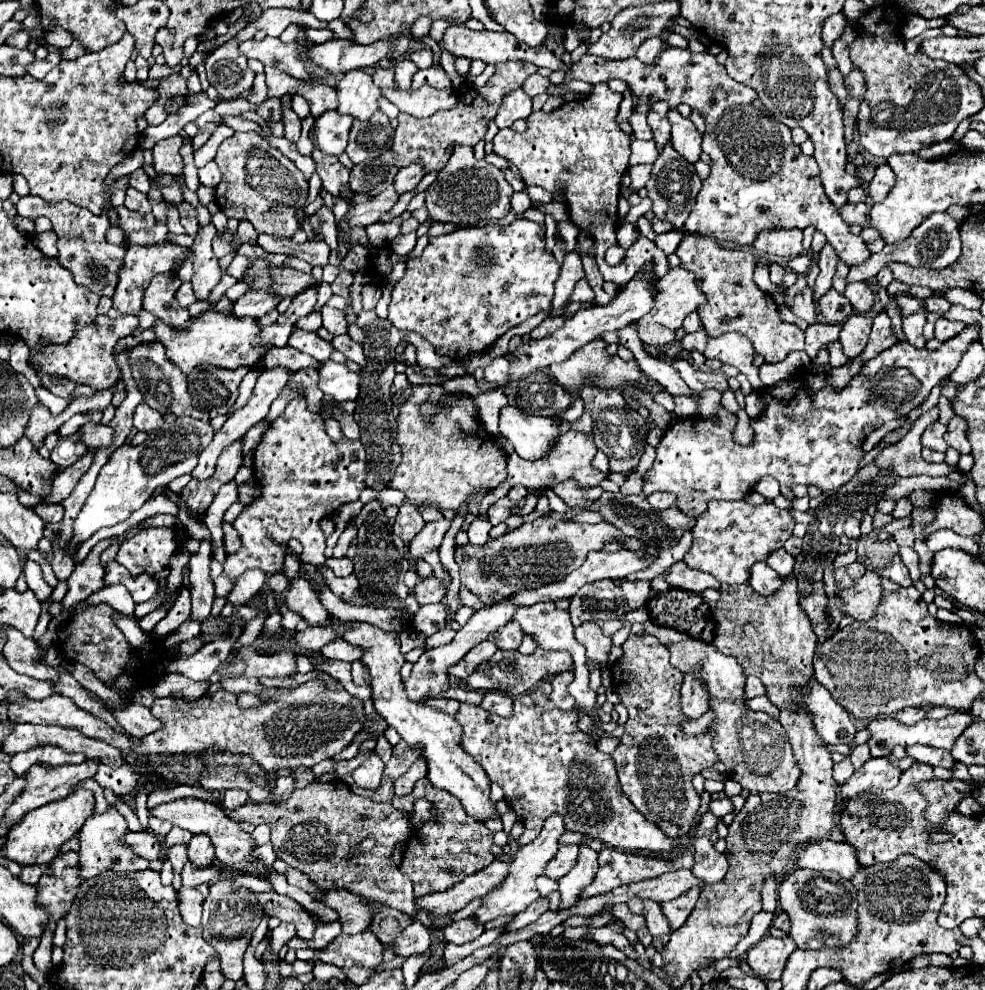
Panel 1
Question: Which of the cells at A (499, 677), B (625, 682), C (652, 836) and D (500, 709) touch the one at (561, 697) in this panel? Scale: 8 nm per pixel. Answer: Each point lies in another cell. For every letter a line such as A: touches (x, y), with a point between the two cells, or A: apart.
A: touches (559, 673)
B: apart
C: touches (552, 702)
D: apart

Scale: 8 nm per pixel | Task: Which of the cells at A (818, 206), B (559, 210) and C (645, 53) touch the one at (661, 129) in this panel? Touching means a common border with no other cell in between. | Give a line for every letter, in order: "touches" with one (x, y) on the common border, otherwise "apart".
A: touches (662, 101)
B: apart
C: apart

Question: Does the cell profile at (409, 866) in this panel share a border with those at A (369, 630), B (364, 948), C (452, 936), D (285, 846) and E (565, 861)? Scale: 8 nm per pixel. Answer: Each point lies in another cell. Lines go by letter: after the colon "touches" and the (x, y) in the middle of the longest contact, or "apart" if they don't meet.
A: touches (456, 800)
B: apart
C: apart
D: touches (409, 878)
E: apart

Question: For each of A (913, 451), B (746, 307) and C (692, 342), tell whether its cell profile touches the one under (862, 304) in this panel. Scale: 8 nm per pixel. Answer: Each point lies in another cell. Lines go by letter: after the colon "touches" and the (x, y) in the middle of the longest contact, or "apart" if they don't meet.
A: apart
B: apart
C: apart

